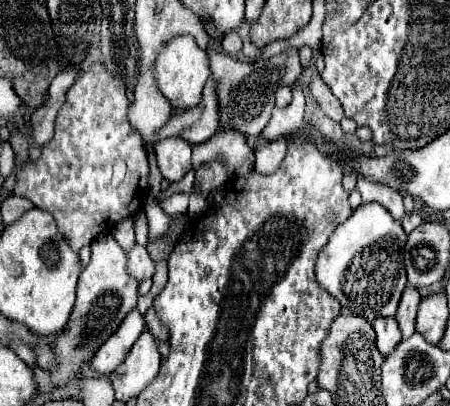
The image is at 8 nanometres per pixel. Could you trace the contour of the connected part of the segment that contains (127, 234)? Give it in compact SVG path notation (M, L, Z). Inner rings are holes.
M125 219L125 221L119 221L115 225L115 239L117 243L129 251L133 245L135 245L135 235L133 235L133 221L131 219Z

